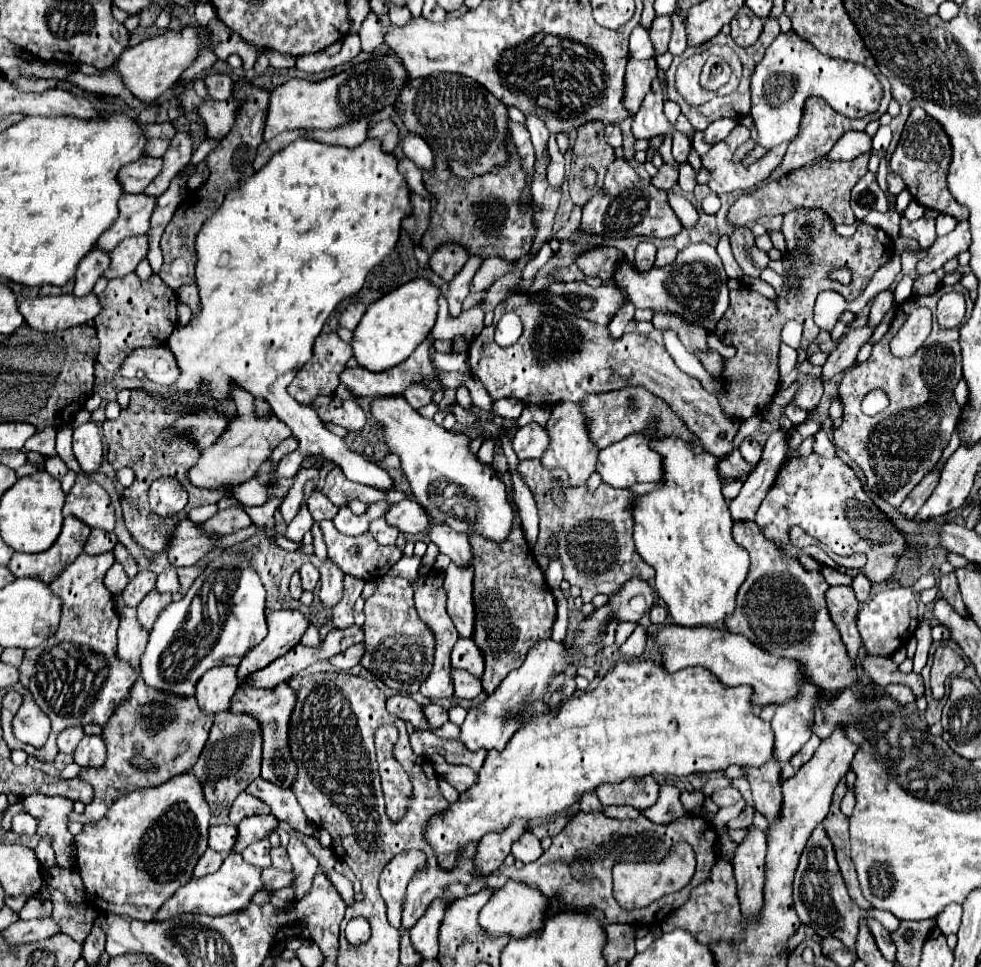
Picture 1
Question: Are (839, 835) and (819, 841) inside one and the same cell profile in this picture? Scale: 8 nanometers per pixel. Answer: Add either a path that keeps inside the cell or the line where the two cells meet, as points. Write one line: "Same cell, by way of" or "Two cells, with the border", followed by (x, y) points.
Two cells, with the border (823, 823), (833, 843), (836, 859), (849, 896), (853, 899), (853, 902), (856, 902), (865, 911)

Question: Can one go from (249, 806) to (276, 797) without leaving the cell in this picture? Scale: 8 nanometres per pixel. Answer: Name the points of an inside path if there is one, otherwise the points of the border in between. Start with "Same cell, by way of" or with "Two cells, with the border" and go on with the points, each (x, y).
Two cells, with the border (245, 791), (247, 794), (251, 794), (251, 796), (261, 800), (262, 803), (267, 804), (270, 808), (270, 813)

